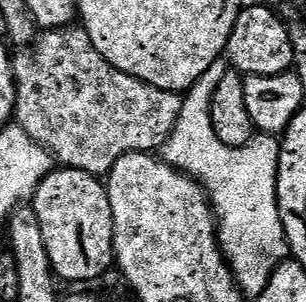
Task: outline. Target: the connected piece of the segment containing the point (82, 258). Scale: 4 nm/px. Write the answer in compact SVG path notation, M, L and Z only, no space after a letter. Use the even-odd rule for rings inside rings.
M59 166L40 181L36 189L32 206L40 221L44 246L50 258L53 272L59 280L74 282L74 285L86 285L89 279L98 279L114 262L114 226L112 225L112 205L108 205L106 184L99 176L90 175L75 167Z

